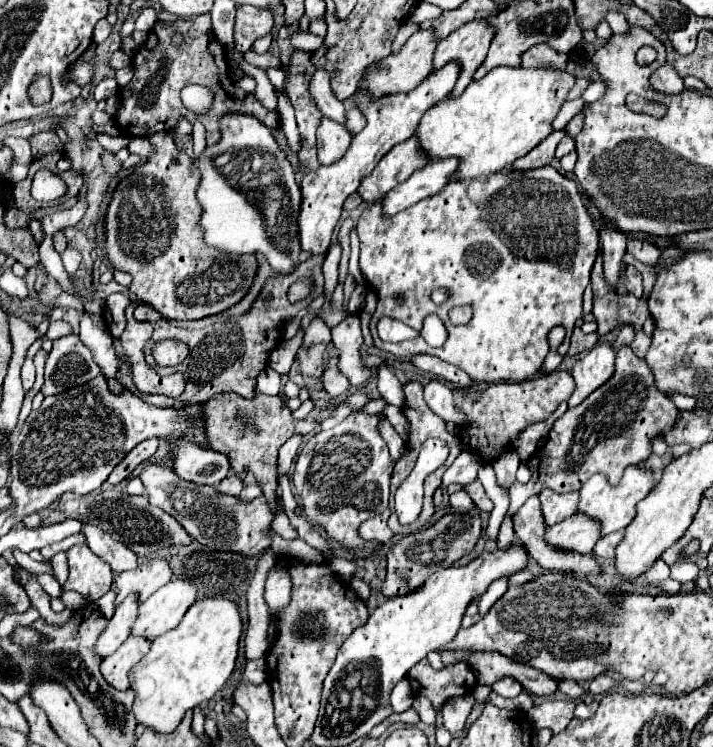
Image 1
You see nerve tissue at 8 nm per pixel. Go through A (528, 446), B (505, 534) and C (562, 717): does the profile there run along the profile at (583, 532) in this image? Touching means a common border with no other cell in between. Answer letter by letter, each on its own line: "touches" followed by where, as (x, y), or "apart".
A: apart
B: apart
C: apart

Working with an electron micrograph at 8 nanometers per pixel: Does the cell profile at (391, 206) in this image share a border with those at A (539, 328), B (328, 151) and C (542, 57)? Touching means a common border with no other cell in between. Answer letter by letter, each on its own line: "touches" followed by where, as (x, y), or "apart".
A: touches (412, 204)
B: apart
C: apart

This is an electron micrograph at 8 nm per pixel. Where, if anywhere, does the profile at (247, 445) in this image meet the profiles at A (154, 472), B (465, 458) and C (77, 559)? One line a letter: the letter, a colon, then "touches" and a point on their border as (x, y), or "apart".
A: touches (267, 506)
B: apart
C: apart

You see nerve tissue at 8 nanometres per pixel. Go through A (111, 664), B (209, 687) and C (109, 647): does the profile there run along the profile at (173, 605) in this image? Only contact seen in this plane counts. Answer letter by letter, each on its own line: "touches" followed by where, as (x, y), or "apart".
A: touches (141, 636)
B: touches (179, 622)
C: touches (136, 618)

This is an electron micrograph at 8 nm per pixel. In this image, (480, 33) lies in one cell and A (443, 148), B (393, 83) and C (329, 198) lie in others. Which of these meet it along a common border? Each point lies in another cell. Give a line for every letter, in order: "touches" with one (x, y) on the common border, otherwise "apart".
A: touches (464, 87)
B: touches (433, 56)
C: touches (459, 74)

